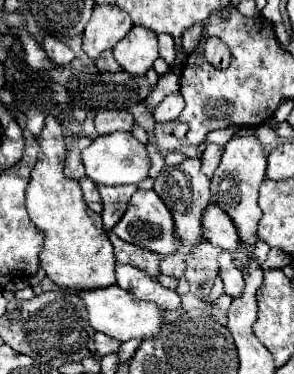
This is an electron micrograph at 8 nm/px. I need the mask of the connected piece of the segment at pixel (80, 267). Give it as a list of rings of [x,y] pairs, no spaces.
[[[54,116],[46,118],[46,126],[42,130],[42,134],[38,136],[38,144],[40,144],[40,158],[32,170],[28,188],[26,188],[26,208],[28,208],[28,216],[30,220],[36,224],[36,228],[40,228],[46,234],[44,240],[44,250],[40,252],[40,264],[46,270],[46,276],[58,284],[58,286],[66,286],[68,290],[80,292],[80,288],[104,288],[110,284],[116,284],[116,276],[114,276],[114,266],[116,260],[112,256],[112,244],[106,236],[106,230],[102,226],[102,218],[100,214],[94,214],[88,210],[82,192],[80,192],[80,184],[76,180],[70,180],[64,176],[64,158],[66,158],[66,142],[64,142],[64,132],[60,122]]]

